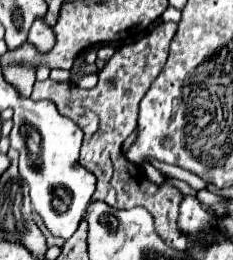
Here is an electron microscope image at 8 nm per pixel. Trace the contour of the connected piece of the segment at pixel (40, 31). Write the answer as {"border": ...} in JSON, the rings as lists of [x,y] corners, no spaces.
{"border":[[[37,17],[31,25],[31,31],[29,31],[29,43],[45,43],[45,45],[39,45],[41,51],[49,51],[55,43],[55,33],[53,33],[53,27],[45,23],[43,17]]]}

